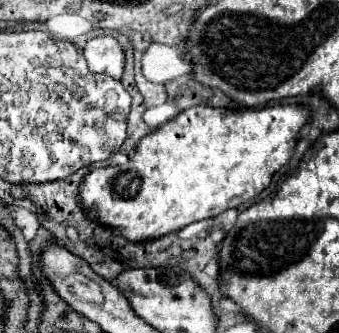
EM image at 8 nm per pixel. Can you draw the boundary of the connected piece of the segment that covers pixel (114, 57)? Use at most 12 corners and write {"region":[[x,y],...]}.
{"region":[[113,37],[85,43],[91,73],[121,79],[125,57]]}

